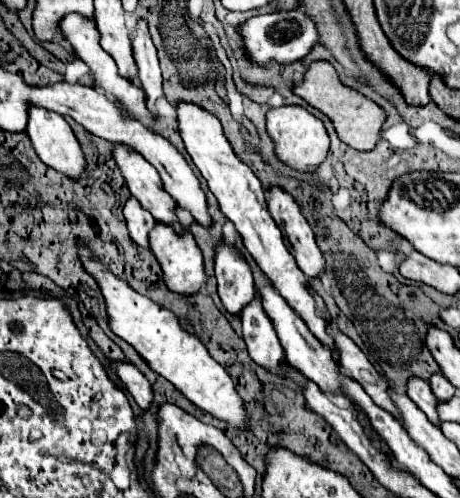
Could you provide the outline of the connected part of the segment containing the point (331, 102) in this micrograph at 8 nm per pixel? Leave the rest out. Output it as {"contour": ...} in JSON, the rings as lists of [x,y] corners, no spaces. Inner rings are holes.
{"contour":[[[327,60],[311,62],[309,70],[305,72],[303,84],[299,84],[295,88],[295,94],[299,94],[303,100],[307,100],[313,108],[321,110],[325,116],[329,116],[335,124],[337,136],[345,144],[349,144],[351,148],[355,148],[355,150],[373,150],[375,144],[379,142],[383,122],[387,120],[385,110],[377,102],[373,102],[371,98],[357,92],[355,88],[345,86],[339,80],[339,74],[331,66],[331,62],[327,62]]]}

